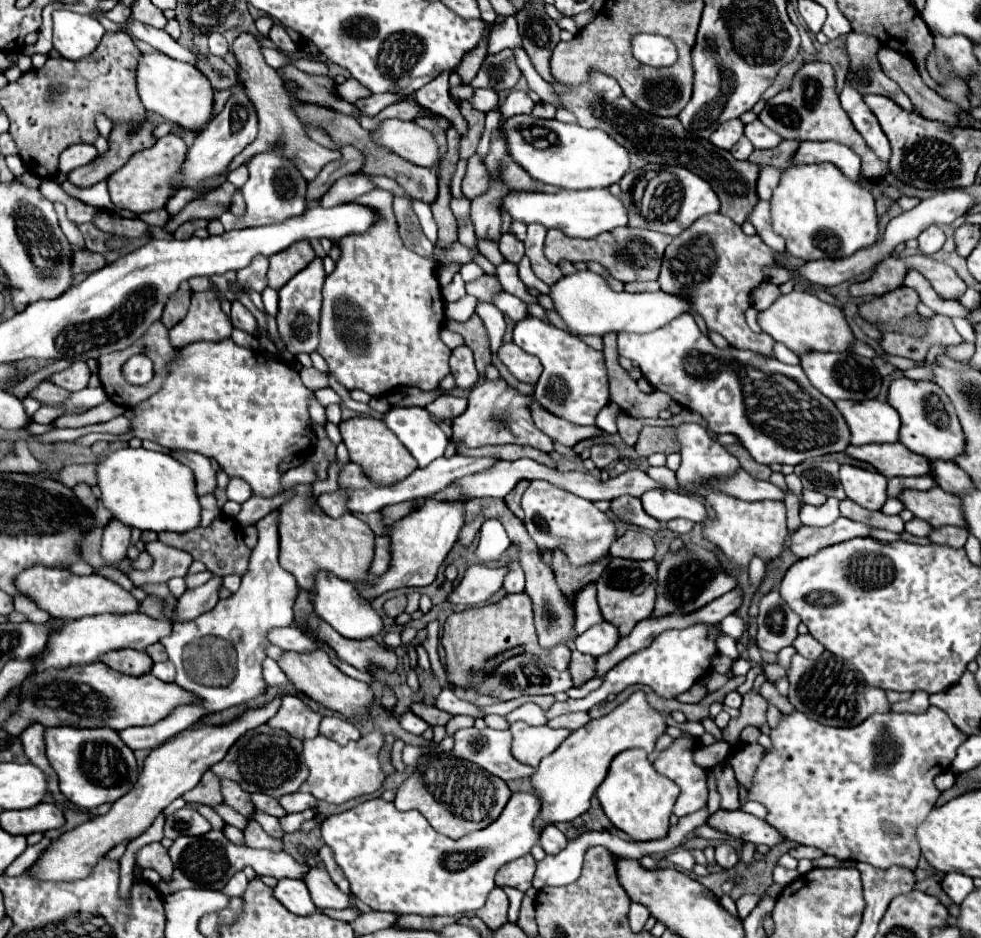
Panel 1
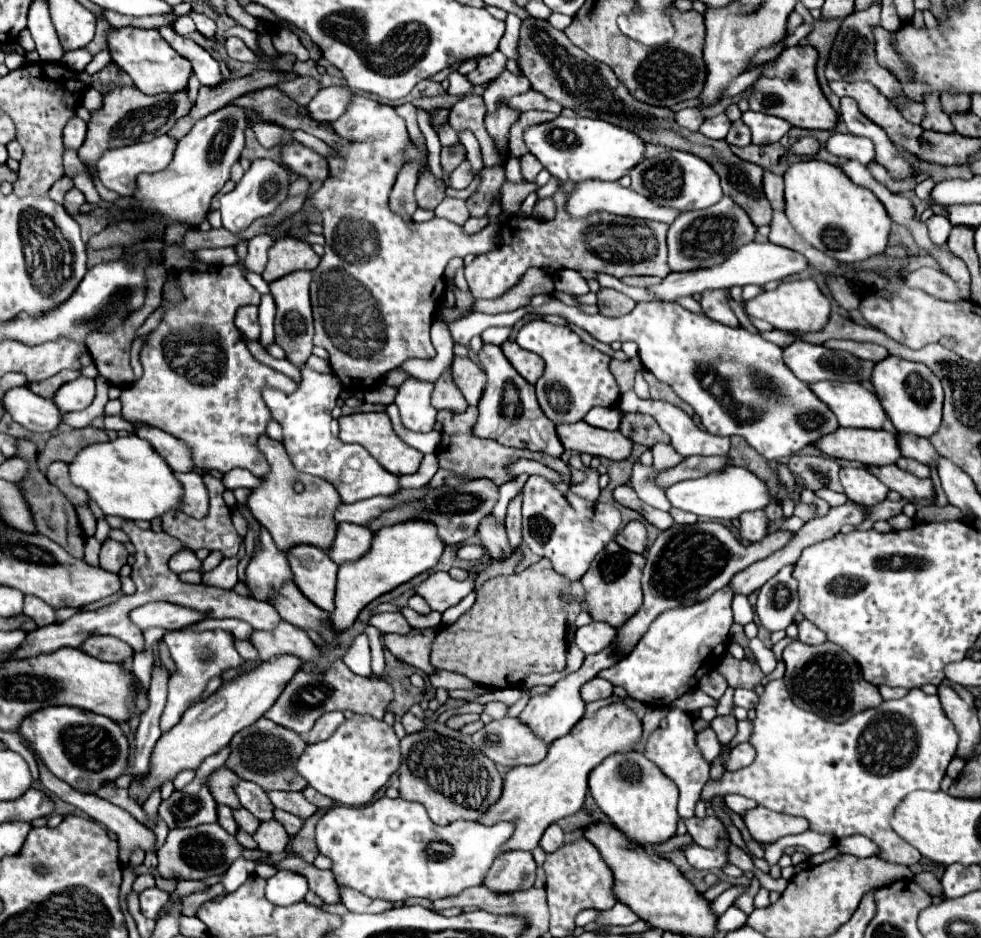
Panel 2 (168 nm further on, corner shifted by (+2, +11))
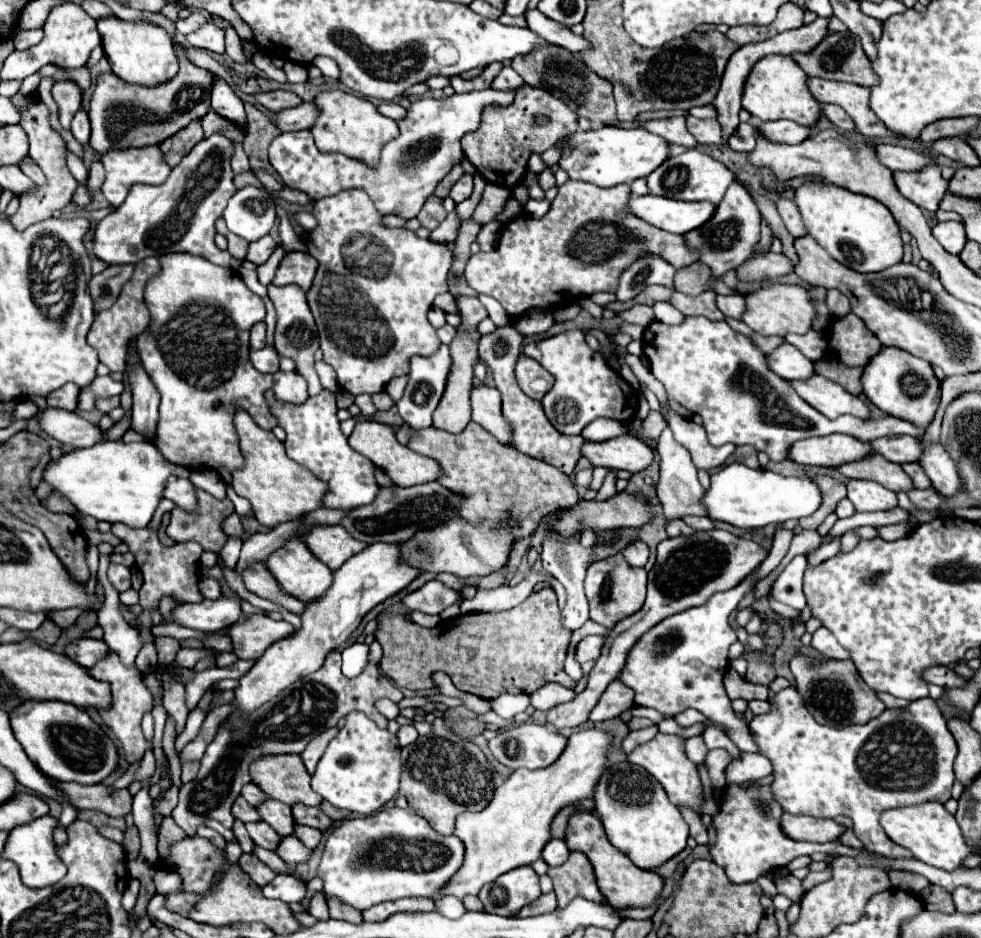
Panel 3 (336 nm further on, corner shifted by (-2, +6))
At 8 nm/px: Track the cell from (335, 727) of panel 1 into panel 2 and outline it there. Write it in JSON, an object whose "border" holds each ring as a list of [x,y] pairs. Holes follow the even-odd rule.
{"border":[[[329,712],[329,714],[323,714],[319,722],[315,722],[315,726],[311,728],[311,732],[305,736],[305,742],[307,744],[315,744],[315,742],[321,742],[321,740],[327,740],[335,730],[337,726],[345,720],[345,716],[341,712]]]}

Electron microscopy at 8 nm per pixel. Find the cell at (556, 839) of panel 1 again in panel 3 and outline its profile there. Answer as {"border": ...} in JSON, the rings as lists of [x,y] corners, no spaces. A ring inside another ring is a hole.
{"border":[[[551,839],[545,849],[543,849],[543,859],[547,861],[549,867],[557,867],[557,865],[563,865],[567,861],[571,851],[567,851],[567,843],[563,839]]]}

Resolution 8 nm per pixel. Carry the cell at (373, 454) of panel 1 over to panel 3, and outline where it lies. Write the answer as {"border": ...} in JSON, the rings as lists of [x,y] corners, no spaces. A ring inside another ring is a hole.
{"border":[[[359,421],[353,429],[353,433],[349,435],[349,445],[359,451],[361,455],[369,457],[381,471],[385,471],[391,481],[399,487],[413,487],[413,485],[421,485],[421,483],[429,483],[435,481],[439,475],[439,465],[425,455],[419,455],[415,451],[411,451],[409,447],[401,445],[391,429],[391,425],[385,423],[377,423],[377,421]]]}

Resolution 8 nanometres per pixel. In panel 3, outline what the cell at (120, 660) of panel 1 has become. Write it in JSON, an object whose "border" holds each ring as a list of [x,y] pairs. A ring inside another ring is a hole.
{"border":[[[81,637],[75,643],[67,645],[67,657],[77,661],[79,665],[91,669],[91,665],[99,663],[109,653],[109,647],[103,639],[91,639],[91,637]]]}

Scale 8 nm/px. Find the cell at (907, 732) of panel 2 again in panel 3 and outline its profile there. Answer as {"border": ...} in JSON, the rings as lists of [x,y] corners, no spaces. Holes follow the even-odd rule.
{"border":[[[793,687],[775,693],[769,705],[771,713],[755,715],[749,723],[749,729],[753,741],[759,747],[759,753],[773,763],[773,781],[769,783],[769,787],[781,809],[791,815],[809,815],[823,819],[845,815],[853,821],[853,833],[857,835],[857,839],[861,839],[865,849],[885,857],[913,857],[913,853],[907,853],[907,849],[901,849],[901,845],[895,845],[887,837],[887,833],[883,833],[883,827],[879,825],[879,813],[891,807],[917,805],[925,801],[945,803],[951,797],[957,745],[937,703],[931,697],[925,697],[909,703],[905,709],[885,709],[879,717],[871,719],[865,725],[849,725],[843,729],[819,725],[805,709],[801,695]]]}

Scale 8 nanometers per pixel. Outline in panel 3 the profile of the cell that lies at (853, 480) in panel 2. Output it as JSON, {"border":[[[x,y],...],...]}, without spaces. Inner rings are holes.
{"border":[[[847,481],[847,497],[855,511],[887,511],[897,507],[897,495],[875,481]]]}

